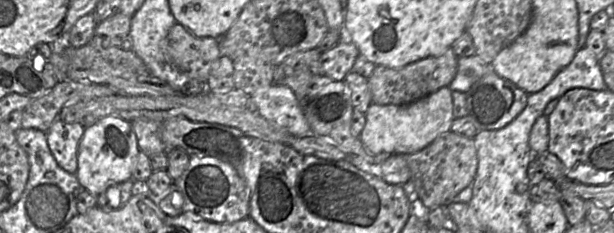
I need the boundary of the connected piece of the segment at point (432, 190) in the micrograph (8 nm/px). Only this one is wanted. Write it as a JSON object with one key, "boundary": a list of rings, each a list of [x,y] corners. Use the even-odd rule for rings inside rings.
{"boundary":[[[453,131],[440,134],[423,149],[406,154],[411,180],[422,203],[428,208],[446,206],[462,189],[472,184],[477,170],[477,152],[472,137]]]}

